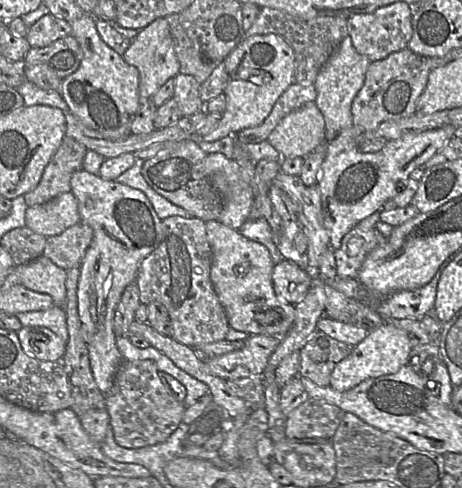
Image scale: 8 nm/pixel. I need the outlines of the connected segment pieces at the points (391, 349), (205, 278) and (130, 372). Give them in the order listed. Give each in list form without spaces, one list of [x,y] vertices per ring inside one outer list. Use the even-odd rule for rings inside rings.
[[[385,322],[371,329],[368,335],[356,346],[351,353],[336,364],[331,374],[329,386],[336,391],[348,391],[364,380],[394,374],[402,366],[407,365],[411,352],[410,338],[406,331],[394,324]]]
[[[177,215],[164,218],[161,223],[162,240],[143,259],[135,280],[140,303],[163,304],[172,323],[172,338],[188,347],[224,340],[230,327],[210,280],[212,249],[207,239],[206,223],[200,218]]]
[[[124,360],[114,377],[113,385],[105,394],[105,408],[110,417],[116,443],[124,448],[137,449],[164,442],[180,425],[185,405],[178,401],[172,392],[163,384],[159,377],[159,369],[153,360]]]

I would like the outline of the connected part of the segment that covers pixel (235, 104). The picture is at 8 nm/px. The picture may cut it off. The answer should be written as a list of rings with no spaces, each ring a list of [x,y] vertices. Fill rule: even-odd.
[[[258,34],[245,38],[224,60],[227,82],[224,89],[226,107],[217,125],[207,134],[199,136],[205,141],[216,141],[228,135],[236,135],[244,128],[260,125],[270,114],[281,94],[295,81],[294,52],[286,40],[278,34]]]

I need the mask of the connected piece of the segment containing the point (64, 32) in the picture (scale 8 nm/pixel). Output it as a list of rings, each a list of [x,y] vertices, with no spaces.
[[[47,14],[27,29],[25,38],[31,47],[40,48],[68,35],[71,35],[70,23],[62,18]]]

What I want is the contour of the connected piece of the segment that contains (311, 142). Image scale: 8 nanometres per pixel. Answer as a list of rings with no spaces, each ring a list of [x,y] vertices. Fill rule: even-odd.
[[[315,102],[287,114],[269,134],[270,143],[283,158],[305,157],[325,141],[324,117]]]

